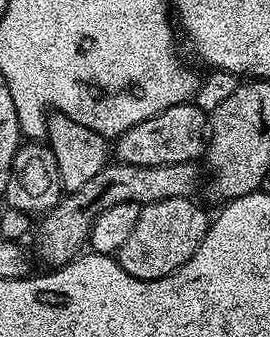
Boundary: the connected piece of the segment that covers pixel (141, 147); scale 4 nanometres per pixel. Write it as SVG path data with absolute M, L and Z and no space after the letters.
M191 102L168 106L168 110L152 118L144 118L144 122L136 122L136 126L117 137L112 148L113 155L121 163L132 166L172 166L176 162L188 164L197 161L206 150L208 116L196 105Z

